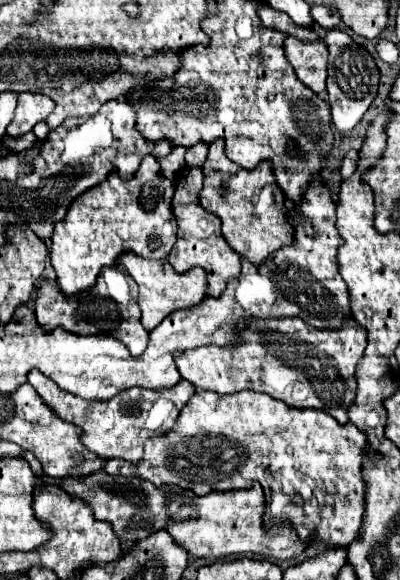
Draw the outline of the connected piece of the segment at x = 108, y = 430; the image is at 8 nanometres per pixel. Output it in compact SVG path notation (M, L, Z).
M36 369L28 373L28 383L44 397L46 405L50 405L58 413L60 419L82 427L84 431L82 441L92 453L98 453L98 457L104 457L104 459L120 457L132 463L138 463L142 459L146 439L164 435L172 429L182 407L188 405L188 401L196 393L194 385L182 379L178 385L170 389L148 391L142 387L132 387L132 389L118 393L116 397L108 401L84 401L80 397L74 397L72 393L64 393L62 389L58 389L58 385L52 379L44 377Z

